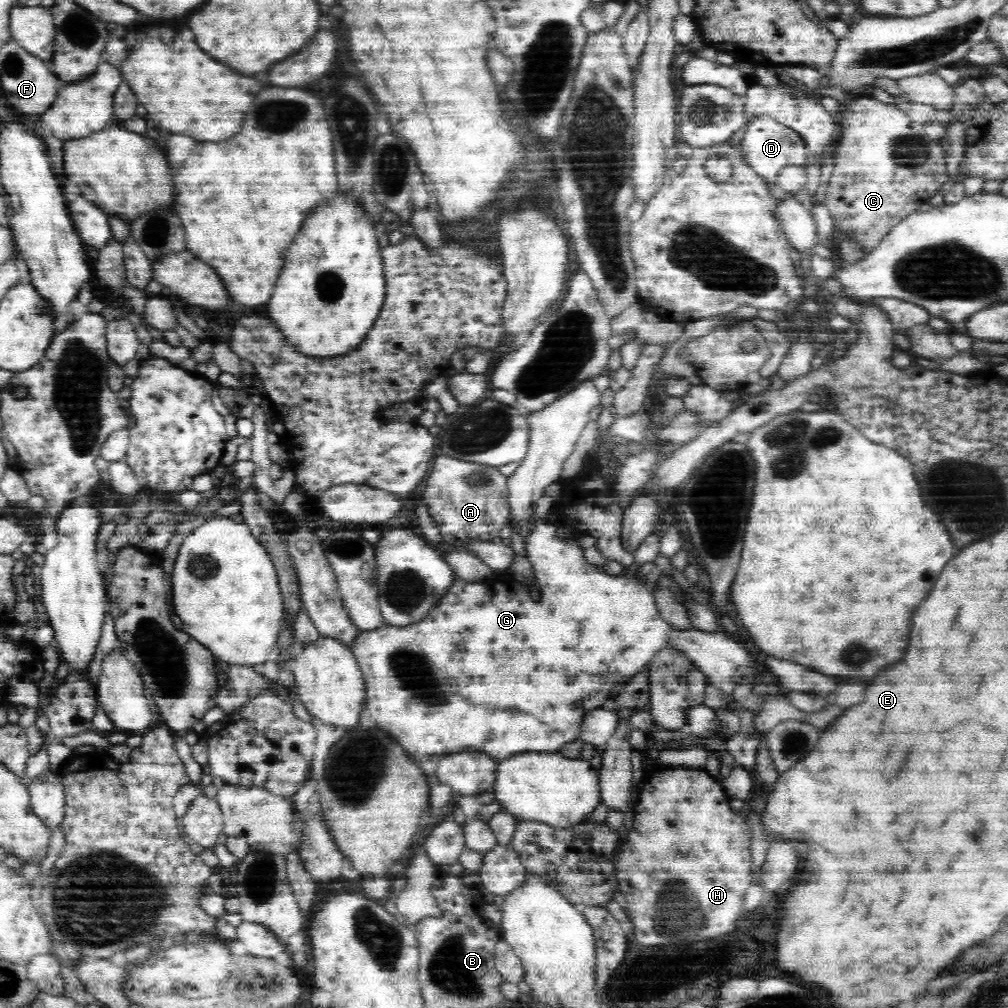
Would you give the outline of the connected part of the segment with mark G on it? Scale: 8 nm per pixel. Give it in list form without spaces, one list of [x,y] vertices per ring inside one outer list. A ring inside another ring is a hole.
[[[537,520],[530,534],[524,537],[524,548],[526,549],[526,559],[534,568],[534,577],[539,585],[544,586],[544,600],[534,602],[532,596],[528,594],[528,586],[518,584],[518,594],[512,590],[512,586],[502,586],[496,580],[492,582],[465,582],[456,577],[452,586],[448,588],[446,596],[440,598],[440,602],[430,609],[425,619],[408,626],[385,625],[382,629],[372,631],[362,631],[356,640],[352,642],[351,651],[354,653],[365,680],[365,690],[367,707],[370,710],[370,720],[373,724],[382,726],[386,732],[390,732],[400,746],[416,760],[432,756],[432,754],[446,754],[446,752],[460,752],[460,750],[480,750],[492,757],[496,762],[510,759],[514,755],[527,752],[559,752],[560,748],[568,742],[579,738],[583,718],[591,710],[601,707],[606,700],[612,696],[612,691],[620,689],[628,684],[629,680],[638,675],[639,672],[649,664],[652,656],[660,652],[662,648],[668,648],[668,644],[674,644],[680,652],[683,652],[692,664],[698,665],[700,672],[707,676],[709,685],[719,688],[729,699],[735,691],[734,688],[743,682],[748,675],[756,675],[756,679],[762,680],[764,668],[760,666],[760,674],[748,674],[754,672],[754,656],[740,644],[730,638],[726,638],[725,632],[704,632],[697,629],[679,630],[671,626],[658,612],[656,607],[655,593],[662,583],[650,586],[639,578],[636,578],[633,570],[629,570],[627,575],[610,576],[602,568],[588,564],[584,557],[584,549],[578,542],[572,539],[559,539],[554,536],[556,527],[544,520]]]

